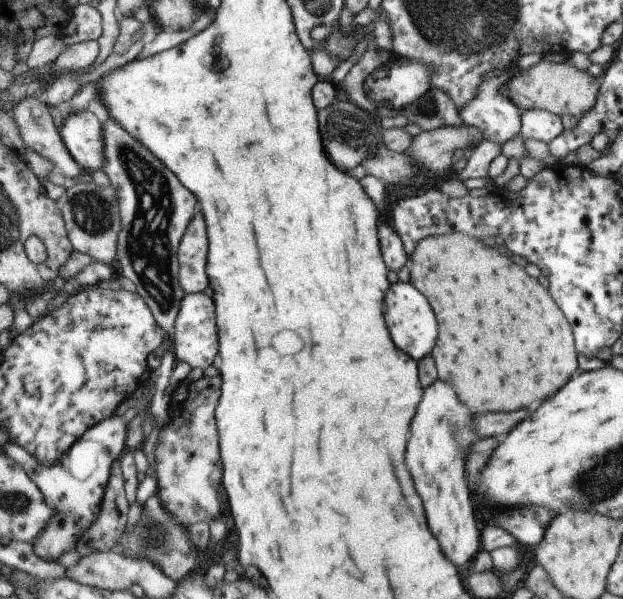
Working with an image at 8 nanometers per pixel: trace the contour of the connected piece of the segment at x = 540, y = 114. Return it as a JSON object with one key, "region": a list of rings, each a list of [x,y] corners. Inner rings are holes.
{"region":[[[540,108],[520,111],[519,120],[519,135],[523,139],[534,139],[548,144],[563,132],[561,119]]]}

